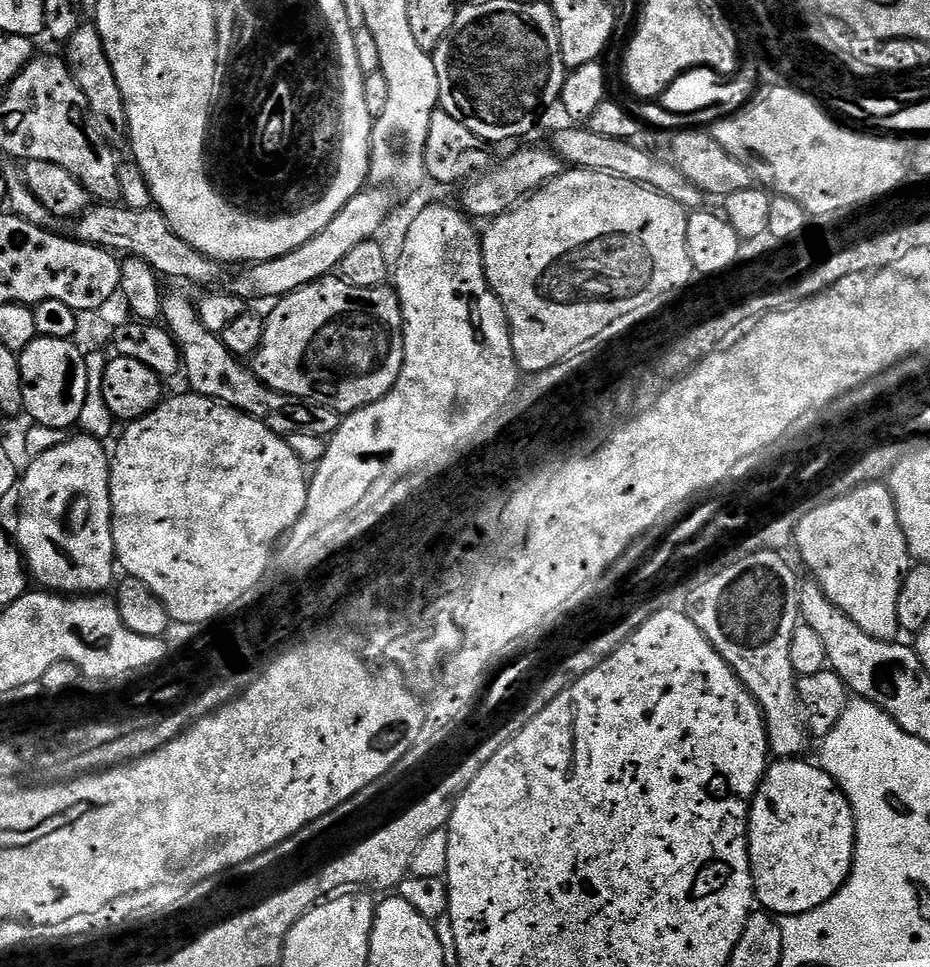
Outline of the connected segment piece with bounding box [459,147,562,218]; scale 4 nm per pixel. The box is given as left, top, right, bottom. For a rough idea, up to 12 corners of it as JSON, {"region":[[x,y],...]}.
{"region":[[524,148],[465,183],[472,218],[501,216],[559,176],[560,157]]}

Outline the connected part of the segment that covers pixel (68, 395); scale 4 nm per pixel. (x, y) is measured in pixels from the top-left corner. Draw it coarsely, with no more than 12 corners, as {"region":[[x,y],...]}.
{"region":[[37,336],[19,353],[24,412],[71,429],[86,402],[85,353]]}

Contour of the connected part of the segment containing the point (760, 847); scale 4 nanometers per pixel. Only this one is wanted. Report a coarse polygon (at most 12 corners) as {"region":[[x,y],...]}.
{"region":[[769,763],[748,810],[756,904],[783,918],[852,873],[856,823],[819,763]]}

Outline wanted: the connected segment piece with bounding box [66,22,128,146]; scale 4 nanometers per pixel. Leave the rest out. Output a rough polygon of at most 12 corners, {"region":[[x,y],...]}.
{"region":[[95,23],[66,41],[68,69],[88,115],[113,146],[126,106]]}

